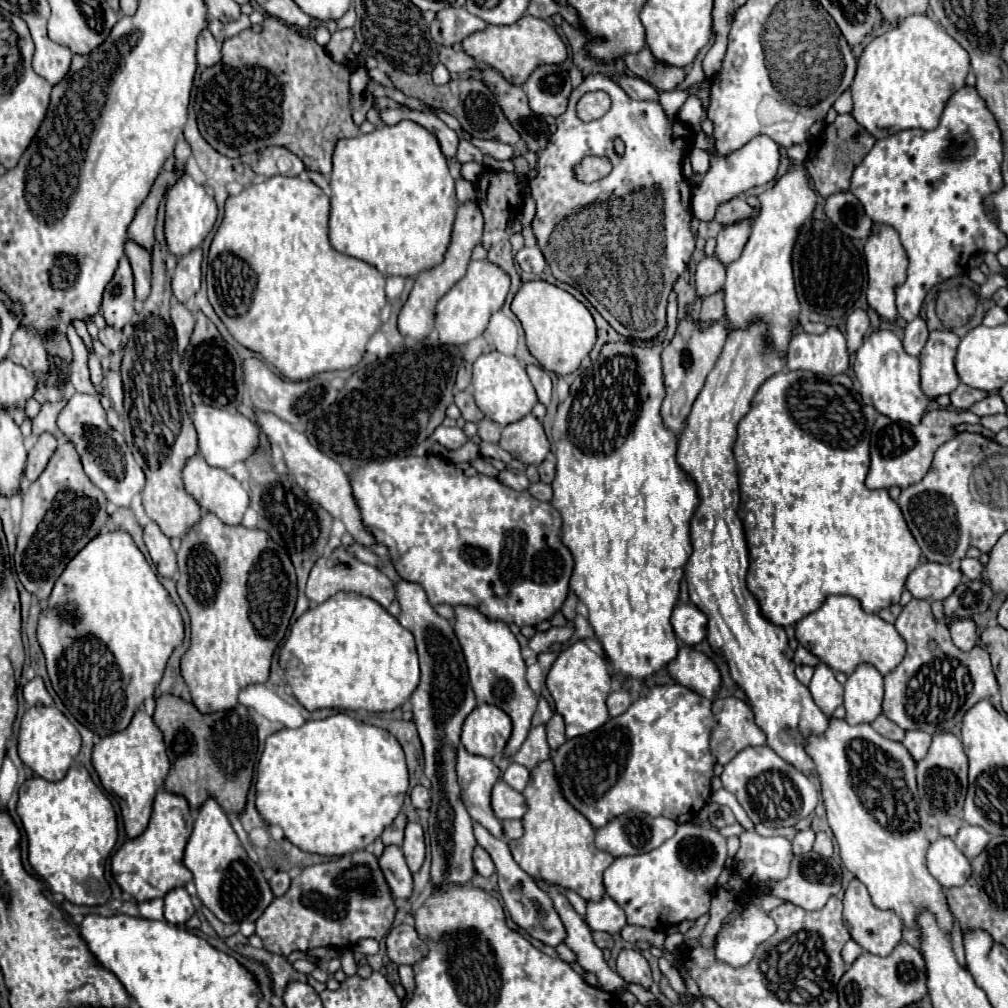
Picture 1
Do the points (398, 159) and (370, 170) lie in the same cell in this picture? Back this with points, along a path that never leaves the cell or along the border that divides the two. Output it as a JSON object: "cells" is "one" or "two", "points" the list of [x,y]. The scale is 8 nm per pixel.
{"cells":"one","points":[[385,170]]}

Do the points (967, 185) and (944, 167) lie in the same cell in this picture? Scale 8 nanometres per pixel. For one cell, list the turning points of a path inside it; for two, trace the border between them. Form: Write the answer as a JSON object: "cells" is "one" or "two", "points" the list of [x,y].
{"cells":"one","points":[[966,182]]}

